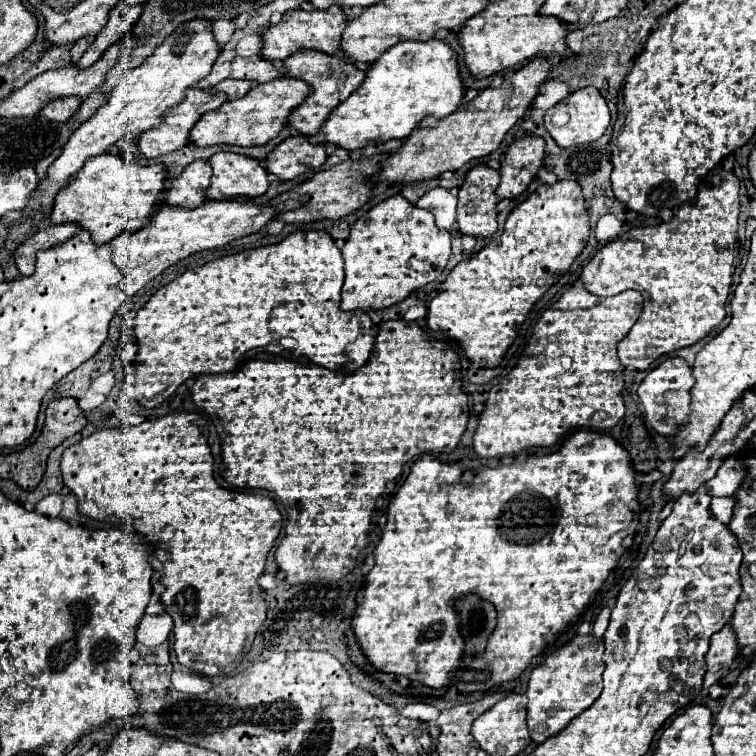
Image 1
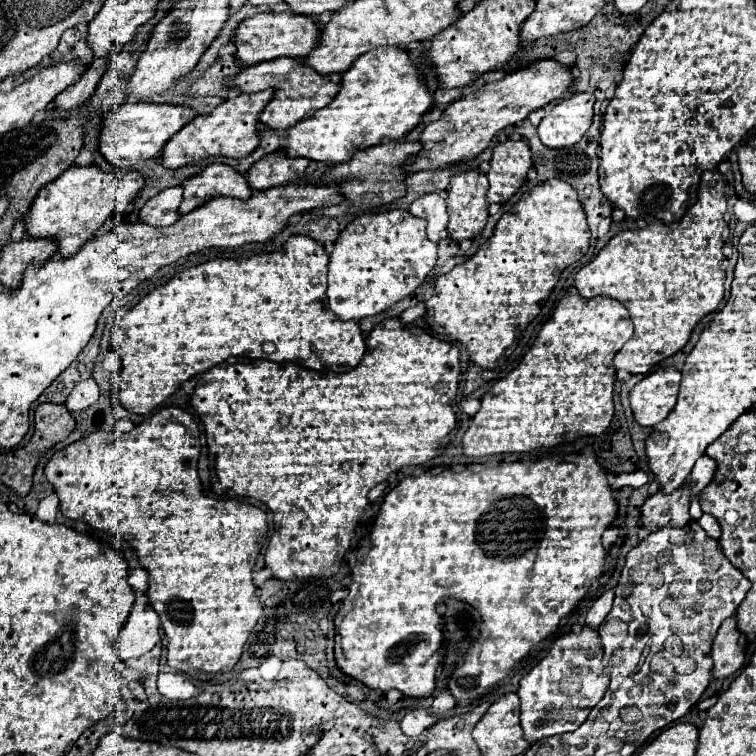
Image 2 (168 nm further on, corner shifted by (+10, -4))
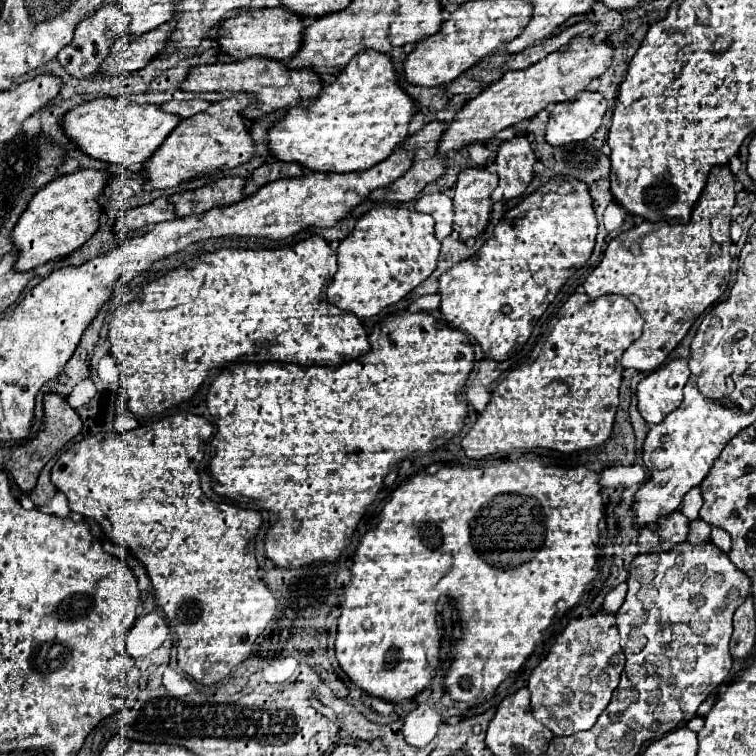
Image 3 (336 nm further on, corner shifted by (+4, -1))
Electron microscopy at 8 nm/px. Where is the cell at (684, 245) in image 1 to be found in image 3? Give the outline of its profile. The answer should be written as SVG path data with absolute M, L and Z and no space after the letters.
M713 167L707 177L707 185L701 191L701 197L691 213L689 223L649 223L644 220L641 225L617 235L611 239L611 243L605 249L603 261L599 267L593 269L593 273L585 279L583 287L585 293L591 299L599 299L603 295L623 295L627 297L637 311L645 319L645 331L643 335L631 343L631 347L623 353L621 365L633 367L637 371L655 371L663 365L663 361L669 357L669 353L679 345L679 341L687 335L693 321L709 307L713 305L727 289L729 275L731 275L731 261L733 257L729 253L731 249L731 237L729 237L729 225L731 225L731 210L735 205L735 177L729 171L729 167Z

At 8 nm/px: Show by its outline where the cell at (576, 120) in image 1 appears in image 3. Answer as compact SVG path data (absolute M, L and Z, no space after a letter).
M583 91L573 101L557 103L551 111L545 139L549 145L567 145L589 139L599 127L607 111L601 93Z

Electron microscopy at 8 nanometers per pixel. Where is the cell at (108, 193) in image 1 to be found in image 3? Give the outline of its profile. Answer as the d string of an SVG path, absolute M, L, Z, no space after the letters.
M79 169L71 175L57 177L55 181L39 189L39 193L35 193L31 205L27 205L27 211L23 211L23 217L19 217L11 233L11 241L19 249L15 269L31 271L41 263L67 257L83 247L89 237L99 229L101 205L97 197L103 193L107 179L109 175L103 171Z

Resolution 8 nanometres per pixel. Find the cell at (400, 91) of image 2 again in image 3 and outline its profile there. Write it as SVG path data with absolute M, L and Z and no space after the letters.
M363 51L355 55L349 65L337 75L337 79L331 85L325 85L315 99L291 107L287 115L267 131L267 145L279 161L297 163L311 171L365 171L385 161L395 151L395 147L405 141L407 127L415 111L417 103L397 85L391 59L375 51Z

